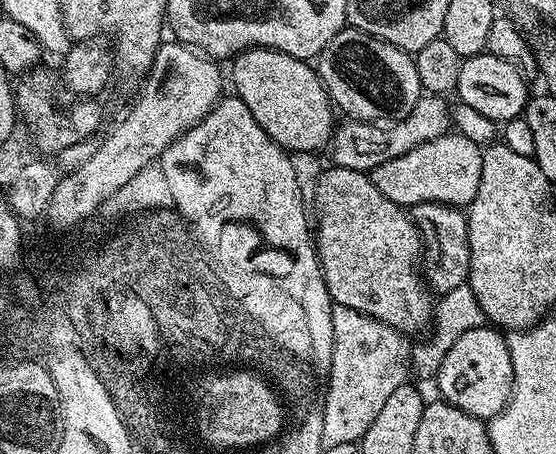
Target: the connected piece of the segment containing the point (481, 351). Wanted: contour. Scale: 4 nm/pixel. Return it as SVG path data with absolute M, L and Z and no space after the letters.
M482 327L463 331L459 335L459 339L455 339L455 343L451 343L444 350L441 363L435 369L435 382L437 381L437 389L441 392L438 394L449 404L459 407L459 411L482 419L499 416L513 397L513 368L511 367L509 342L504 332L498 331L496 328L493 328L494 330L489 328Z

